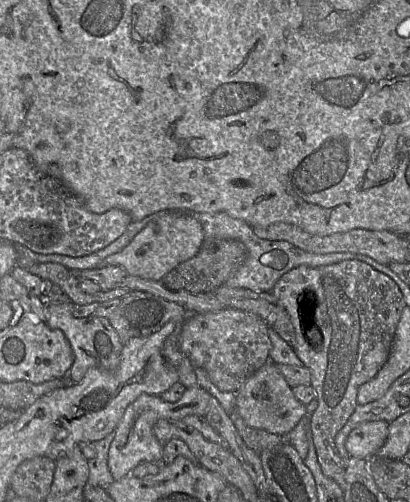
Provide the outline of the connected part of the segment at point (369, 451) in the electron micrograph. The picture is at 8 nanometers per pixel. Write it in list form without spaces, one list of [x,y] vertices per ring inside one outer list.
[[[382,420],[360,424],[348,436],[346,448],[352,457],[372,459],[388,436],[389,423]]]

